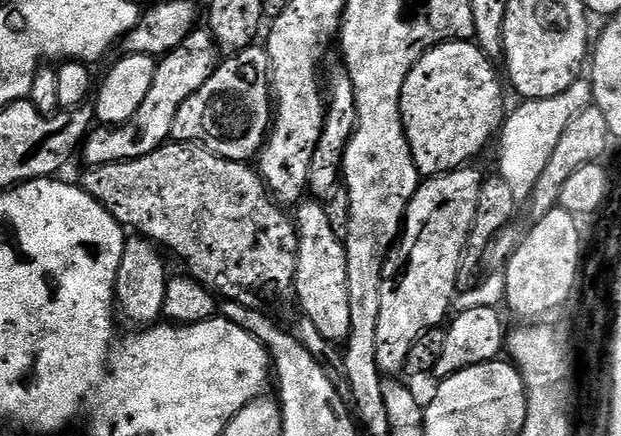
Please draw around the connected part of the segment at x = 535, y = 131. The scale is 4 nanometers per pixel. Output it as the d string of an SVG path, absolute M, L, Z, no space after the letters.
M579 79L568 87L568 91L560 91L560 95L552 95L552 99L523 100L514 110L509 110L500 130L498 145L497 172L512 187L512 195L516 195L519 203L529 202L536 181L540 179L544 167L548 167L548 159L552 159L552 151L556 151L556 143L560 143L560 135L564 135L564 127L580 111L587 109L594 100L594 92L589 80Z

